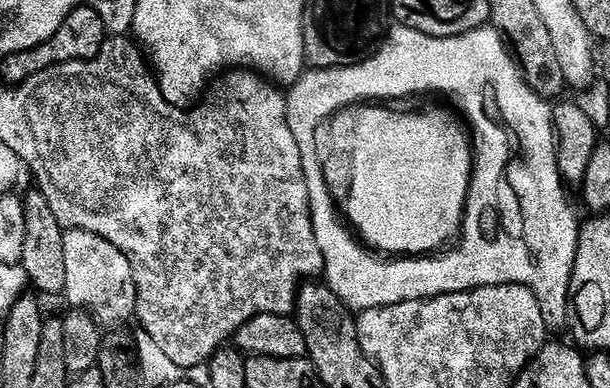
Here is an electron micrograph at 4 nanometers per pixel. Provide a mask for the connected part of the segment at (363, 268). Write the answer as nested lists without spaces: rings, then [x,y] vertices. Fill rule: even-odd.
[[[396,26],[393,27],[391,31],[389,31],[387,36],[385,36],[383,44],[380,45],[378,51],[376,51],[370,59],[363,60],[361,64],[355,64],[354,66],[346,66],[345,68],[317,68],[315,70],[305,71],[304,75],[301,76],[295,84],[291,85],[291,87],[287,89],[286,95],[288,97],[288,121],[290,122],[290,131],[292,131],[292,133],[294,134],[294,142],[298,142],[298,150],[302,156],[303,173],[306,176],[307,192],[310,194],[311,218],[314,222],[314,234],[315,237],[318,238],[318,248],[322,250],[322,258],[324,259],[324,272],[326,273],[326,280],[327,283],[332,286],[337,286],[336,284],[344,284],[344,292],[342,291],[342,299],[344,303],[347,304],[348,307],[351,308],[355,313],[362,313],[366,309],[384,308],[386,307],[386,305],[401,304],[402,302],[406,302],[407,300],[426,300],[434,296],[443,296],[445,292],[468,292],[469,290],[471,290],[471,288],[485,288],[486,286],[502,286],[503,284],[525,284],[525,286],[528,287],[529,290],[531,290],[531,292],[534,294],[534,298],[538,298],[538,306],[542,310],[542,318],[544,319],[544,324],[545,326],[547,326],[549,333],[556,334],[556,332],[562,331],[563,328],[565,331],[565,329],[569,327],[568,291],[570,290],[570,282],[572,281],[572,275],[574,274],[574,258],[576,257],[576,251],[578,250],[578,242],[580,241],[580,224],[578,223],[578,219],[576,220],[575,214],[572,213],[571,206],[568,205],[568,196],[566,193],[564,193],[564,191],[566,191],[566,185],[564,181],[560,179],[560,171],[558,170],[558,162],[556,161],[556,132],[552,129],[552,108],[550,107],[549,101],[542,99],[542,97],[538,94],[534,94],[534,90],[530,90],[530,86],[527,82],[525,82],[524,76],[521,74],[520,69],[516,66],[516,61],[513,60],[512,55],[508,53],[508,51],[506,50],[506,46],[502,42],[502,38],[496,32],[495,28],[491,26],[485,26],[482,28],[475,28],[474,30],[470,30],[469,32],[467,32],[466,34],[462,34],[461,36],[447,36],[446,38],[438,38],[437,36],[427,36],[426,34],[422,34],[421,32],[419,32],[418,30],[414,30],[413,28]],[[440,84],[444,84],[448,93],[457,96],[457,98],[460,99],[461,104],[464,106],[464,112],[466,115],[468,115],[468,120],[470,123],[472,123],[473,130],[476,131],[476,138],[474,134],[474,167],[472,169],[471,184],[468,188],[467,207],[464,213],[462,235],[459,237],[458,240],[458,243],[460,242],[460,248],[454,249],[453,252],[449,254],[449,256],[442,256],[443,254],[436,254],[433,256],[406,256],[403,258],[391,259],[390,261],[392,262],[386,262],[384,260],[375,260],[374,257],[376,256],[367,247],[361,246],[362,248],[359,248],[359,246],[356,245],[356,242],[358,243],[357,237],[353,235],[353,233],[349,231],[348,228],[347,230],[349,233],[346,229],[343,228],[342,225],[340,225],[340,222],[342,223],[342,220],[341,217],[338,215],[337,209],[334,207],[332,194],[329,190],[329,187],[327,186],[326,178],[323,172],[323,166],[320,157],[320,149],[318,150],[318,144],[316,141],[314,141],[316,131],[319,130],[320,123],[323,122],[324,124],[325,121],[327,121],[329,118],[335,116],[341,108],[347,108],[347,106],[355,105],[357,102],[376,102],[380,100],[378,99],[379,96],[416,96],[419,94],[419,92],[434,92],[439,88]]]

